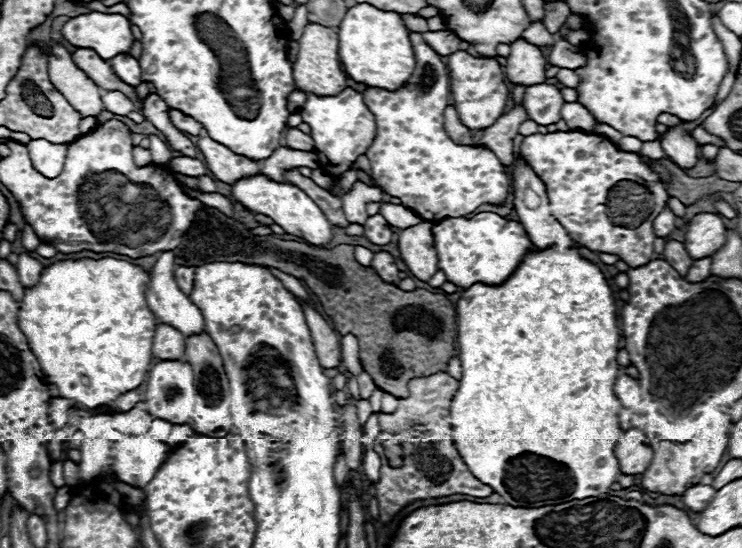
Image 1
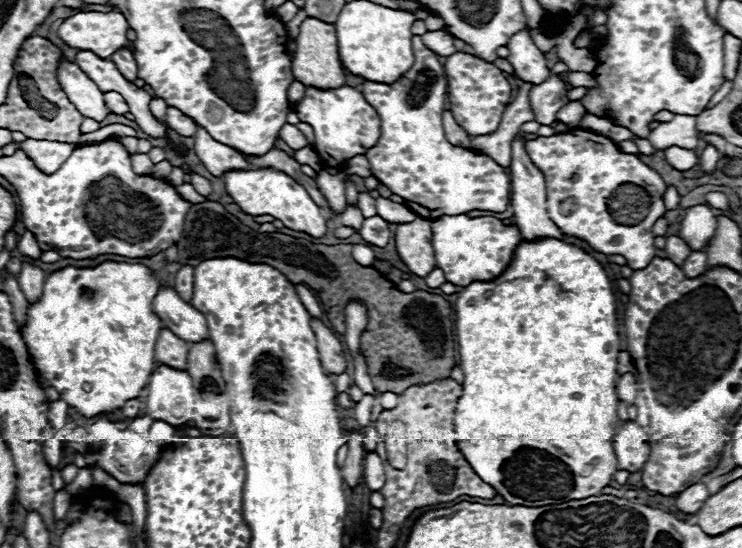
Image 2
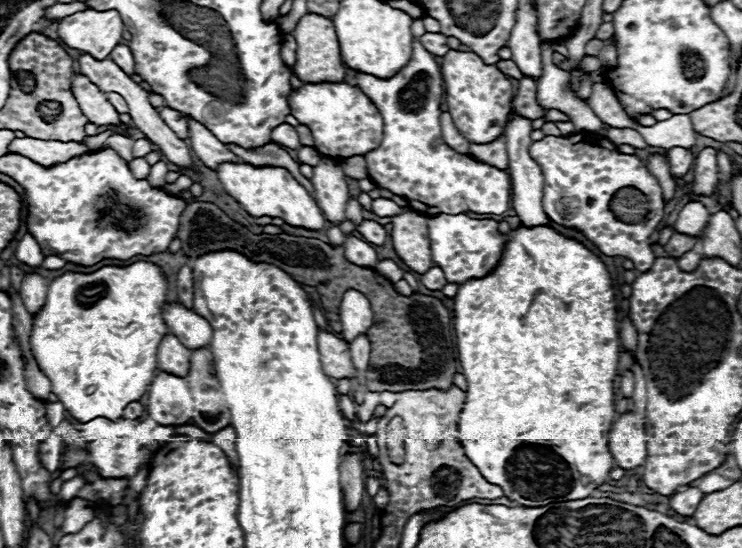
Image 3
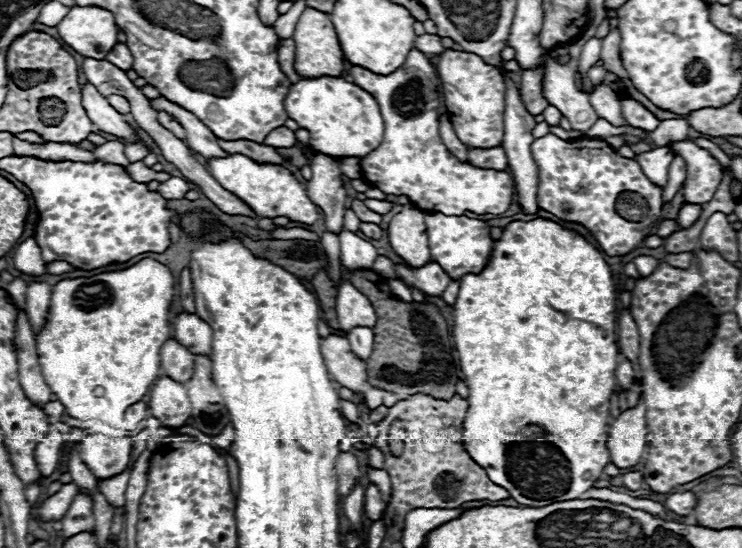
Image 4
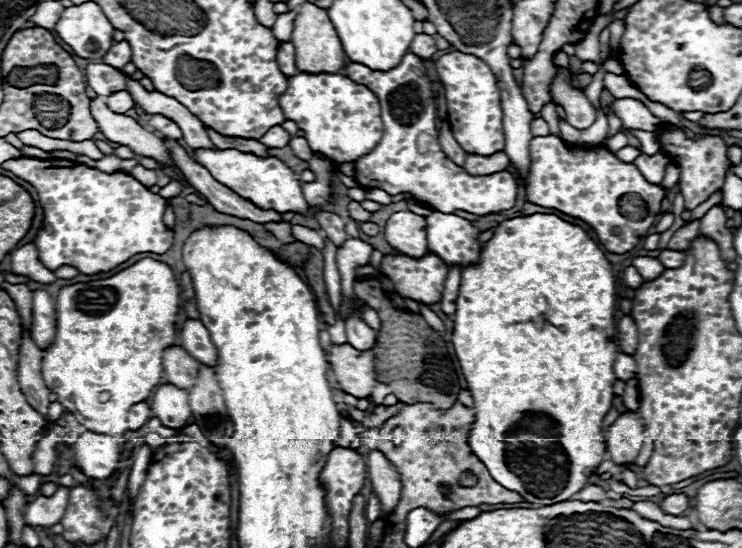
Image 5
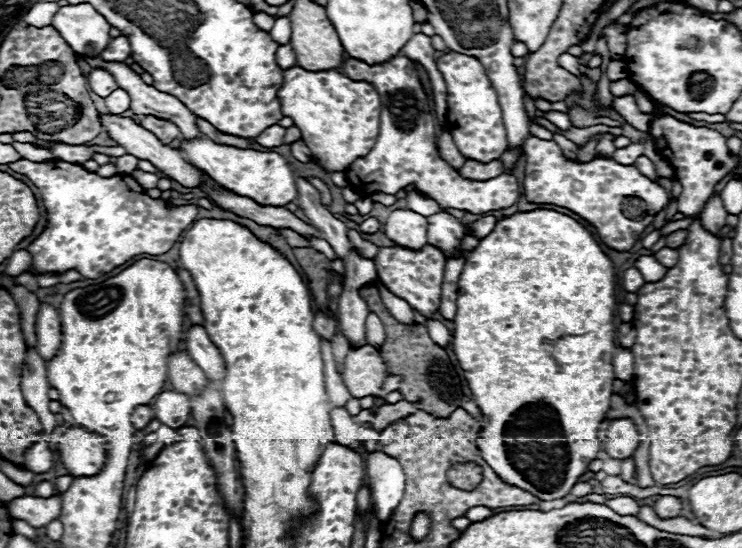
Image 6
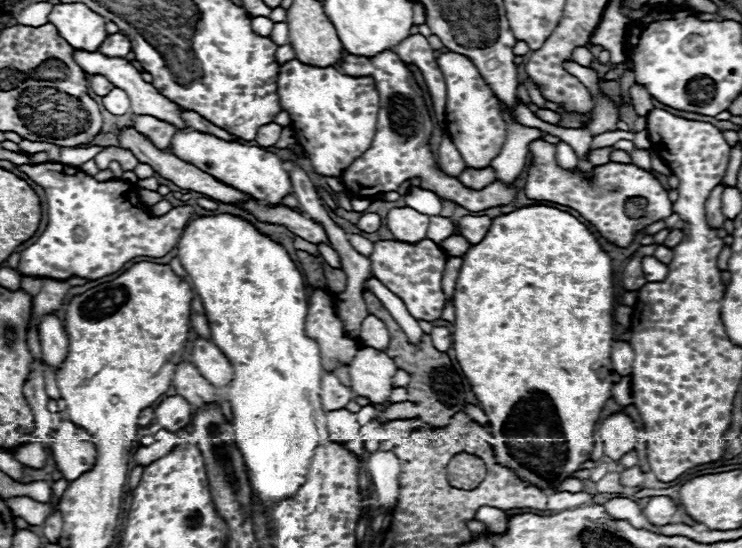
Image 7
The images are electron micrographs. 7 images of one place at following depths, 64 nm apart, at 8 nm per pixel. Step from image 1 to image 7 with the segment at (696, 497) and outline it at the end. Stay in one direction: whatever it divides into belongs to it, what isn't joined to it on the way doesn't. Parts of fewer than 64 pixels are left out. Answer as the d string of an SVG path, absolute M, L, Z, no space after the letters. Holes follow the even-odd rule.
M656 496L648 502L648 506L644 508L644 514L650 522L654 524L668 524L676 512L676 502L668 496Z

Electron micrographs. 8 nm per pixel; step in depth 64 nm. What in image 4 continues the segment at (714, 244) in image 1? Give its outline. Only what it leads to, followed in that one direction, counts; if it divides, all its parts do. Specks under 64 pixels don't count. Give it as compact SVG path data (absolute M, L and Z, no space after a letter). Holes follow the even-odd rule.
M684 204L680 214L678 214L678 226L680 228L690 228L702 214L702 206L700 204Z

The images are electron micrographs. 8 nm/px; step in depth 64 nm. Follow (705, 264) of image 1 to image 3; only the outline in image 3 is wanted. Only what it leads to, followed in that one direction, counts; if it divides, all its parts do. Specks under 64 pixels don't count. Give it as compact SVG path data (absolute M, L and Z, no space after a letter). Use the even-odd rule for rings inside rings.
M690 250L690 252L686 252L686 254L678 260L678 266L680 266L684 272L692 272L694 268L698 268L700 260L702 260L702 254Z

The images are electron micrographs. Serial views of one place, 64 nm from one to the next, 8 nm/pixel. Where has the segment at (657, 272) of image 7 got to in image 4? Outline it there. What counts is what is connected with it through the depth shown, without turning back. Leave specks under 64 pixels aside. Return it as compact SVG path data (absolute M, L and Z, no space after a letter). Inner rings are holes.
M639 255L634 258L634 264L636 264L636 268L638 268L640 276L648 276L652 270L656 269L656 266L659 264L659 260L652 256Z

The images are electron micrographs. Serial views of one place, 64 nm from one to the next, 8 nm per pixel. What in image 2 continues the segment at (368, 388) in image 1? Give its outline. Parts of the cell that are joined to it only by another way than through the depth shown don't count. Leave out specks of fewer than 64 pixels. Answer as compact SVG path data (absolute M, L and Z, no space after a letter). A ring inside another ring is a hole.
M358 352L356 362L354 362L354 384L356 384L364 394L374 394L374 384L372 384L372 380L370 380L370 374L368 374L368 368L366 368L366 362L364 362L362 352Z

